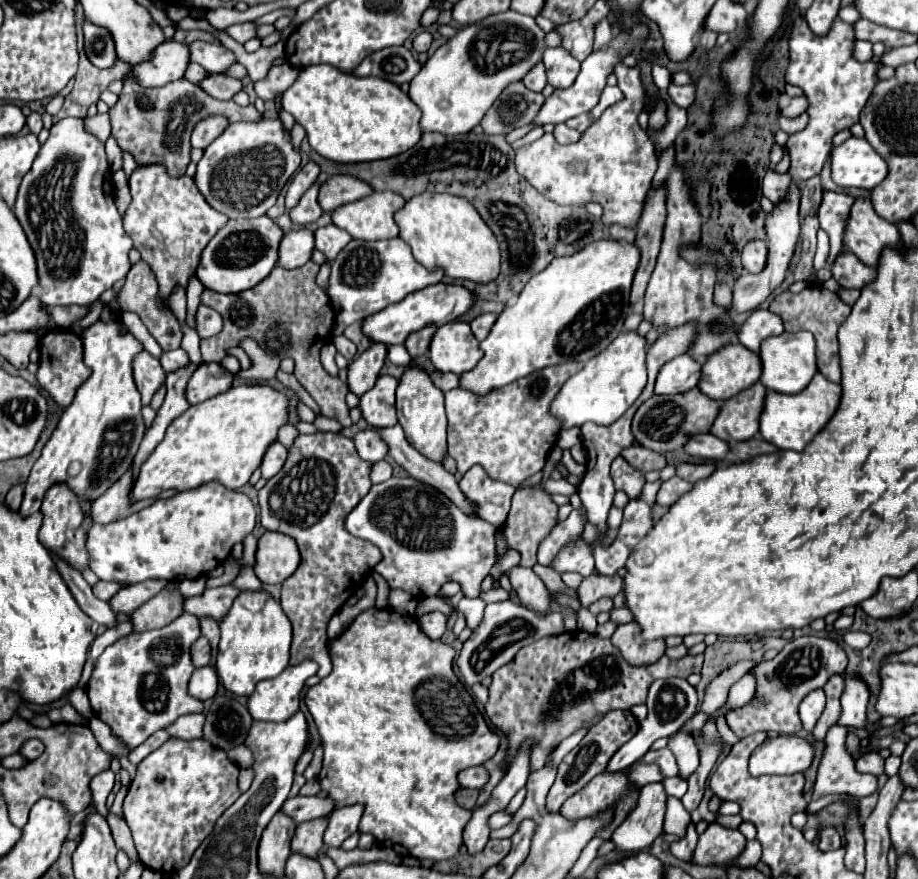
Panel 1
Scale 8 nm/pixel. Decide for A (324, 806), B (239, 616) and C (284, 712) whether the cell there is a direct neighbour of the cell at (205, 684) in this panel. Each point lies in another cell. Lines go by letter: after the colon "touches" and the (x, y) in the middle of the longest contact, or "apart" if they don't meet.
A: apart
B: touches (217, 675)
C: apart

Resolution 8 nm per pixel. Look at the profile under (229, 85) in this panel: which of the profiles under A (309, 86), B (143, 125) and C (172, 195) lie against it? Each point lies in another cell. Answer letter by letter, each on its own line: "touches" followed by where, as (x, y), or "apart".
A: apart
B: touches (210, 95)
C: apart

